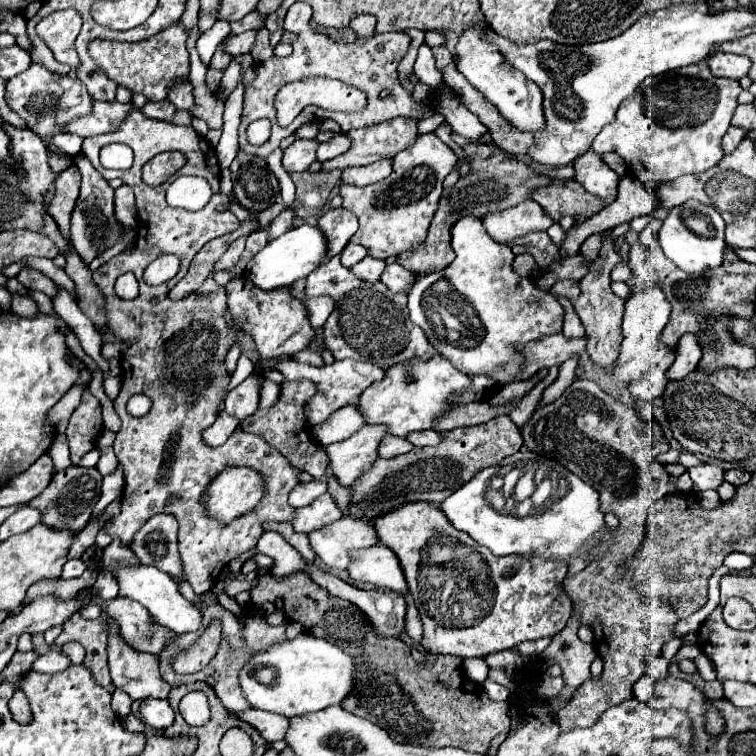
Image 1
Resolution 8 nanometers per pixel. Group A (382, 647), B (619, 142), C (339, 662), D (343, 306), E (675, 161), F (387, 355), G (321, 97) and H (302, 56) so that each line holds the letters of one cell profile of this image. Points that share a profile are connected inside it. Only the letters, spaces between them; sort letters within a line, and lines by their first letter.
A
B E
C
D F
G
H

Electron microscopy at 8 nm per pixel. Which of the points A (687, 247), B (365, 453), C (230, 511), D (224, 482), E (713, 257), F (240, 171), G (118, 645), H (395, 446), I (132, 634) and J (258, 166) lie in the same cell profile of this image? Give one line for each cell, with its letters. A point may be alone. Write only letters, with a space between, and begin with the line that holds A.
A E
B
C D
F J
G
H
I

